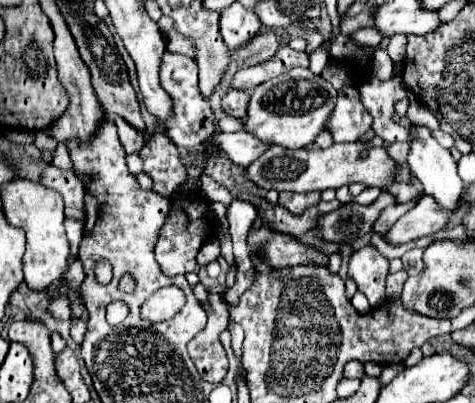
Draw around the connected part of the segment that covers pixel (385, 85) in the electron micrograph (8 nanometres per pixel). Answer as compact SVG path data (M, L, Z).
M369 76L361 84L361 98L367 112L373 116L373 132L381 136L385 142L411 142L411 134L405 126L393 120L395 104L407 98L407 88L401 76L393 76L391 80L377 80Z

